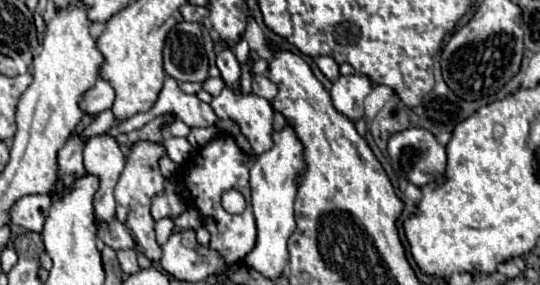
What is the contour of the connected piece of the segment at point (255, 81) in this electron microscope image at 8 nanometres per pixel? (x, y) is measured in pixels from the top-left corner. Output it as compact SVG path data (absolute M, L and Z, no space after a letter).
M260 74L260 76L252 78L252 94L266 98L266 100L272 100L276 96L276 92L278 92L278 88L276 88L274 82L270 82L268 76Z

